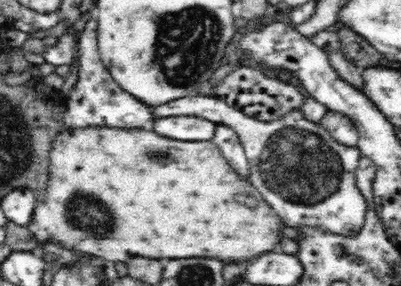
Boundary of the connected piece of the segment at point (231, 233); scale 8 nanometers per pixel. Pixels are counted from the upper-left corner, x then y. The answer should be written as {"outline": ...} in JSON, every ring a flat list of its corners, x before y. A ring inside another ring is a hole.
{"outline":[[65,126,52,143,50,151,50,164,48,174,48,186,43,192,36,192,37,205,35,205,32,221,27,228,41,244,60,243,63,248,75,252,93,254,111,262,125,262,133,256,145,256,145,258,217,258,221,262,243,262,257,258,265,252,273,252,281,238,281,220,267,208,267,202,259,194,257,188,251,186,249,180,241,180,237,172,227,164,224,155,212,141,193,142,183,144,181,140,167,140,155,132,147,130,125,130,121,128,109,128,109,126,90,126,90,128,71,128]]}

